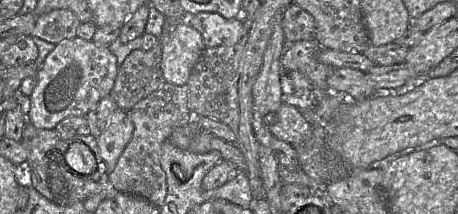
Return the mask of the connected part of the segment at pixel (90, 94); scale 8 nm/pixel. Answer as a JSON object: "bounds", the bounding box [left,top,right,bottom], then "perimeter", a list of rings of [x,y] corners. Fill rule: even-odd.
{"bounds":[27,36,117,129],"perimeter":[[[77,36],[57,43],[36,73],[37,83],[28,99],[27,121],[38,129],[54,129],[67,117],[86,116],[101,99],[110,95],[117,72],[117,58],[108,46],[100,46]]]}

